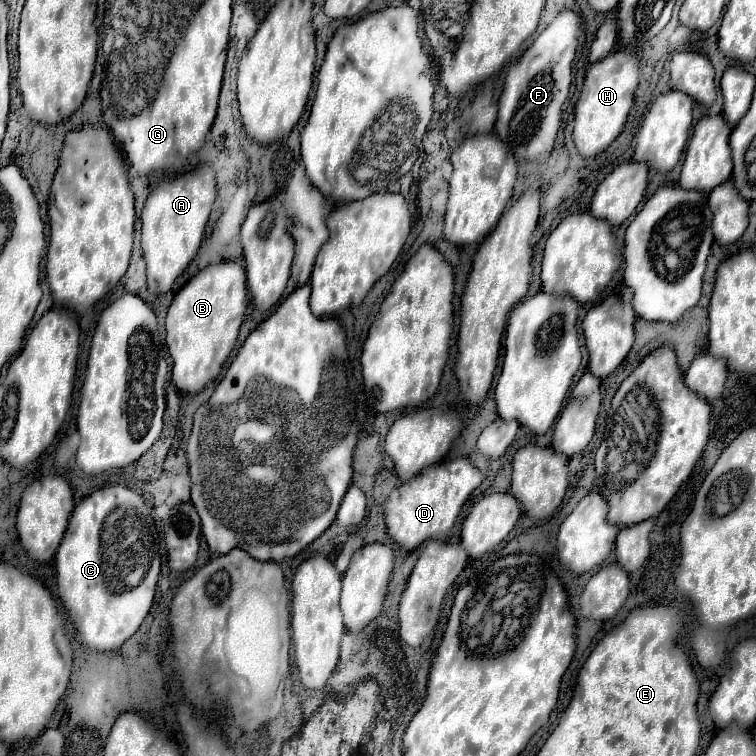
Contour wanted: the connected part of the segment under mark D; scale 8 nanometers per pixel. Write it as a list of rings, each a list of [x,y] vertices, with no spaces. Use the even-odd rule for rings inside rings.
[[[466,457],[442,461],[424,469],[418,477],[390,493],[384,507],[388,537],[404,551],[414,551],[430,537],[444,537],[452,529],[464,501],[482,481],[484,475]]]

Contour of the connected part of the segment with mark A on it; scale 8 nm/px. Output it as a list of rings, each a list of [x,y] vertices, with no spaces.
[[[198,167],[172,181],[158,183],[142,209],[142,251],[148,273],[148,291],[166,293],[190,265],[204,239],[206,223],[216,199],[216,181],[212,167]]]

